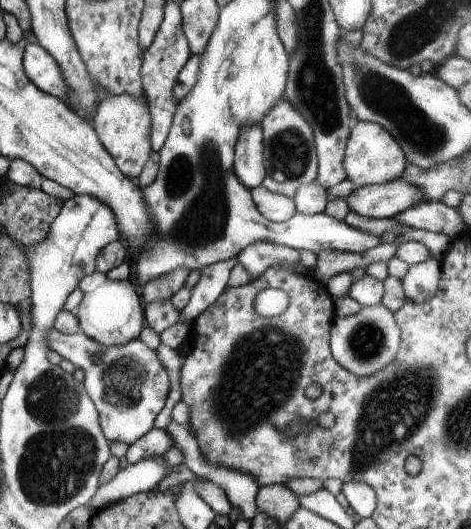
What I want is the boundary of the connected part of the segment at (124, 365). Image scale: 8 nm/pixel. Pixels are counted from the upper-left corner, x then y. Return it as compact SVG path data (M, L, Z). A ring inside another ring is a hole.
M52 329L46 341L50 351L56 351L62 359L68 359L76 369L84 371L84 387L98 407L100 425L110 443L122 441L132 445L154 427L154 419L164 407L170 391L170 375L164 369L158 351L142 343L140 337L124 345L106 347L82 331L64 335Z

